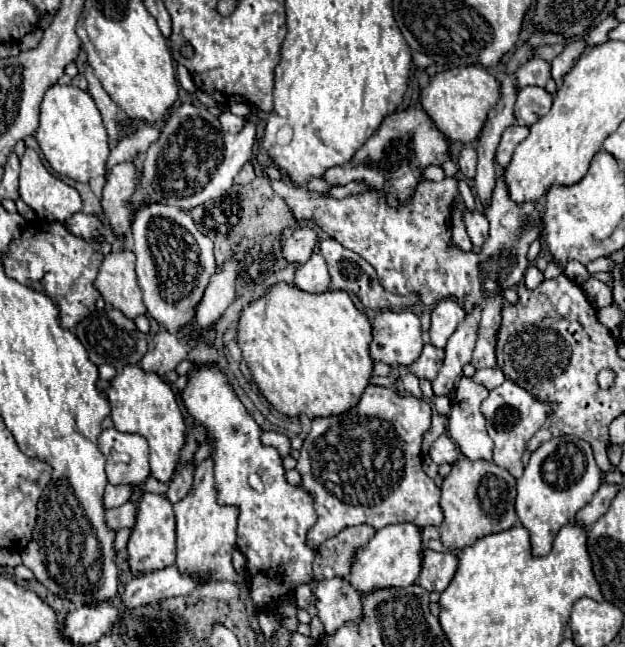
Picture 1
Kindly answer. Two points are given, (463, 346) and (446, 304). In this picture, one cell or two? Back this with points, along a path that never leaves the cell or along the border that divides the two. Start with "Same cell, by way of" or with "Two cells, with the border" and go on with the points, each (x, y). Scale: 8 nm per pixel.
Two cells, with the border (444, 349), (449, 337), (453, 335), (454, 330), (458, 327), (458, 322), (465, 318), (466, 310)

